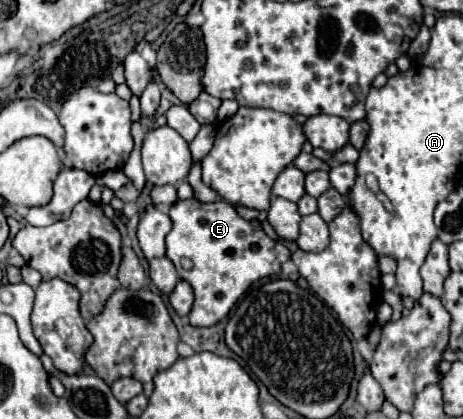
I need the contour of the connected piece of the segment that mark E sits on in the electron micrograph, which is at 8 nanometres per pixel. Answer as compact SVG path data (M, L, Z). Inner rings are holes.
M195 198L175 202L169 216L173 230L167 234L167 258L177 266L179 276L193 286L195 302L189 312L193 326L213 326L223 320L255 280L279 274L281 264L291 256L287 246L271 240L257 220L241 218L237 210L223 200L213 204L201 204ZM179 258L191 258L193 268L181 268Z

